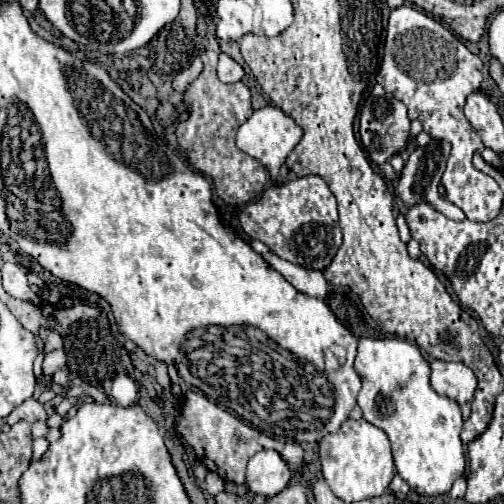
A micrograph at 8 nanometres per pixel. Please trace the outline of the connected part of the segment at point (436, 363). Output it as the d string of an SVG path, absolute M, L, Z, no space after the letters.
M432 360L430 362L432 376L430 376L430 386L434 388L436 394L448 396L456 400L458 404L470 402L476 390L476 376L474 372L460 364L460 362L444 362L444 360Z

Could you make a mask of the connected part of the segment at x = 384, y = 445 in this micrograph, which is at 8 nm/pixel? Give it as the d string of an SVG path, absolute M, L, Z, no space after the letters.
M364 418L346 420L336 434L328 434L320 440L320 464L330 490L344 502L358 502L384 494L394 476L394 460L386 432Z

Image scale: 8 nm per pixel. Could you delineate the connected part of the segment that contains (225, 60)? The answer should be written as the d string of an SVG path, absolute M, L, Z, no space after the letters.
M222 52L220 62L218 62L218 78L222 82L238 82L242 80L242 76L244 76L242 66L236 60L232 60L228 54Z

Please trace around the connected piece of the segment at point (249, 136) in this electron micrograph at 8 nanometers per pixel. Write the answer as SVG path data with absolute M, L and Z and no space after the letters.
M264 106L260 110L254 110L254 114L238 128L236 144L240 150L244 150L246 154L250 154L258 162L262 162L270 174L278 174L278 170L284 164L284 160L288 158L288 154L300 142L300 136L302 136L302 128L284 110L280 110L276 106Z

